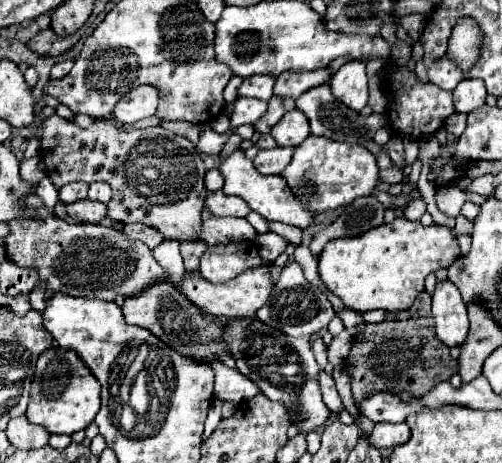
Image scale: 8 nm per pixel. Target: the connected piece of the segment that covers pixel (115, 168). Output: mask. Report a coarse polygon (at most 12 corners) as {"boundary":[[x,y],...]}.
{"boundary":[[116,118],[42,122],[56,190],[108,182],[108,216],[200,242],[188,138]]}

